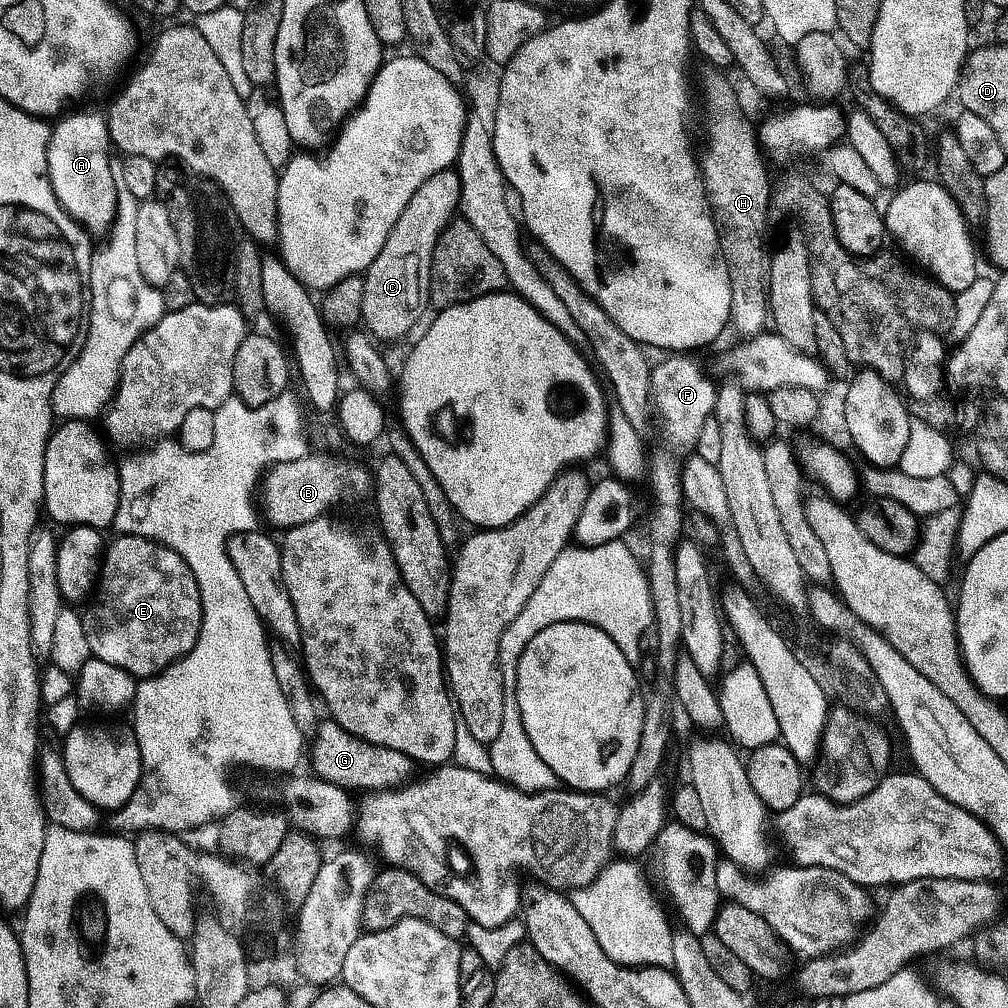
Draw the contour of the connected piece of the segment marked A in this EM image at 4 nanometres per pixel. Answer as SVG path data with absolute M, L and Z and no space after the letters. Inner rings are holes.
M78 112L70 118L62 119L53 127L51 140L47 146L48 180L54 190L59 204L79 221L85 221L88 214L92 214L91 222L87 223L89 236L94 240L105 239L114 225L118 210L118 190L112 174L111 161L114 145L109 134L107 117L98 112Z

